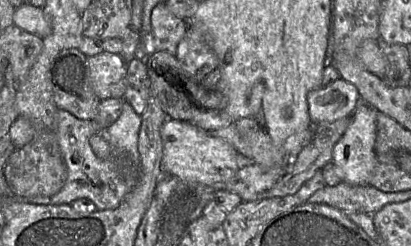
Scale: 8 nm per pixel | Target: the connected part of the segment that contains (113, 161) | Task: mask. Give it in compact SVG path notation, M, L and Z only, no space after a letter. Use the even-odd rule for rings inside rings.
M125 100L120 116L105 131L101 131L94 121L78 119L69 112L58 109L55 134L66 166L65 183L52 196L17 198L16 201L38 205L70 205L77 199L85 198L94 203L96 211L117 208L141 180L141 161L138 151L140 127L141 115L138 115ZM95 134L101 134L110 143L112 152L109 158L99 159L94 154L89 139Z

